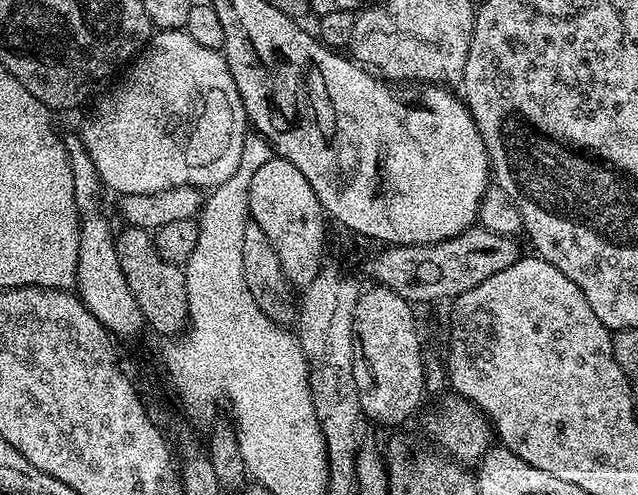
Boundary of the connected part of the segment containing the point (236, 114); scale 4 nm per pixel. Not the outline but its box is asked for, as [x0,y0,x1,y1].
[82,29,250,196]

